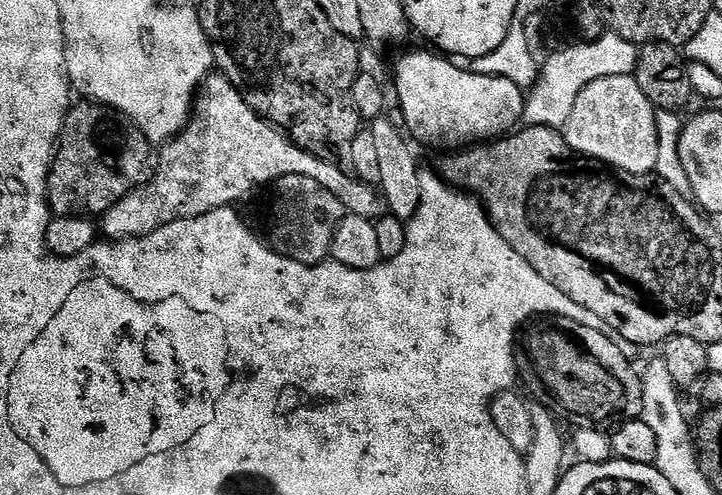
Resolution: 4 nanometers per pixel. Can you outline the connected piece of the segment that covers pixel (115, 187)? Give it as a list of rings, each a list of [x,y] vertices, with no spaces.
[[[95,102],[73,103],[64,119],[64,128],[60,131],[60,143],[56,146],[56,157],[48,170],[48,207],[53,217],[86,216],[103,217],[126,194],[138,190],[154,178],[160,165],[157,145],[151,144],[146,134],[130,118],[126,118],[116,108]]]

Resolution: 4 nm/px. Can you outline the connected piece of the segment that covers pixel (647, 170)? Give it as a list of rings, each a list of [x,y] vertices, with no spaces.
[[[635,75],[598,78],[580,92],[578,102],[563,126],[568,144],[582,156],[591,156],[612,168],[646,176],[656,172],[659,134],[657,108],[642,94]]]

